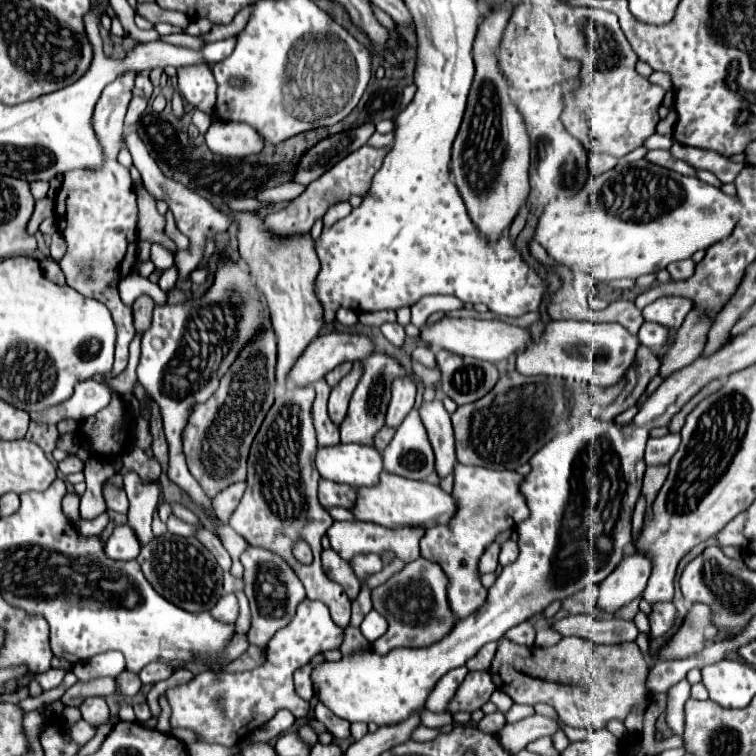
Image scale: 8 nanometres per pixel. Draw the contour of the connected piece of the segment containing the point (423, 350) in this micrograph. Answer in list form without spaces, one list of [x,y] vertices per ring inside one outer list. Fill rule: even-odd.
[[[416,347],[416,349],[412,351],[412,359],[418,361],[418,363],[422,363],[422,365],[428,367],[428,369],[434,369],[434,367],[436,367],[434,351],[428,349],[428,347]]]

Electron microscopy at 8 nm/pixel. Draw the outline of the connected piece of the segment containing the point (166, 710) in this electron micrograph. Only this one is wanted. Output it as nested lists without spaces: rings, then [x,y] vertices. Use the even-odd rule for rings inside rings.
[[[166,693],[160,695],[160,707],[162,707],[162,713],[158,717],[156,729],[160,733],[170,733],[170,705],[168,705],[168,699],[166,699]]]

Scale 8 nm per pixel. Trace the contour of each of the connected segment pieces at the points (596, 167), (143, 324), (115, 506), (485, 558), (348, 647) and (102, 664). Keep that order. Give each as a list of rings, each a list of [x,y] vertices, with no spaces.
[[[590,155],[590,173],[600,175],[600,173],[612,169],[616,163],[618,163],[618,159],[612,155]]]
[[[140,295],[134,303],[134,327],[136,331],[144,333],[152,321],[152,309],[154,309],[154,299],[150,295]]]
[[[104,483],[102,485],[102,493],[104,493],[108,509],[118,511],[118,513],[126,513],[128,511],[128,499],[126,499],[126,493],[124,493],[122,487],[116,487],[112,483]]]
[[[492,543],[484,555],[480,557],[480,573],[490,573],[490,571],[496,571],[498,567],[498,553],[500,553],[500,543]]]
[[[348,625],[344,631],[346,631],[346,633],[344,633],[344,641],[342,641],[340,649],[338,649],[342,655],[352,653],[352,649],[366,649],[366,647],[370,647],[370,643],[362,637],[362,633],[360,633],[358,627]]]
[[[104,653],[92,657],[92,661],[76,665],[72,673],[78,677],[78,681],[92,681],[98,677],[116,677],[124,669],[126,665],[120,653]]]

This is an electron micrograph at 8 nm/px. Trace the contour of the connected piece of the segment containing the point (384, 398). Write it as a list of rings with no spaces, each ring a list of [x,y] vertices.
[[[374,353],[368,359],[364,359],[364,375],[350,399],[350,407],[346,413],[346,419],[340,425],[342,443],[360,443],[360,445],[374,445],[374,435],[384,427],[386,409],[390,403],[390,385],[396,379],[396,375],[404,375],[404,369],[398,361],[394,361],[388,355]]]

